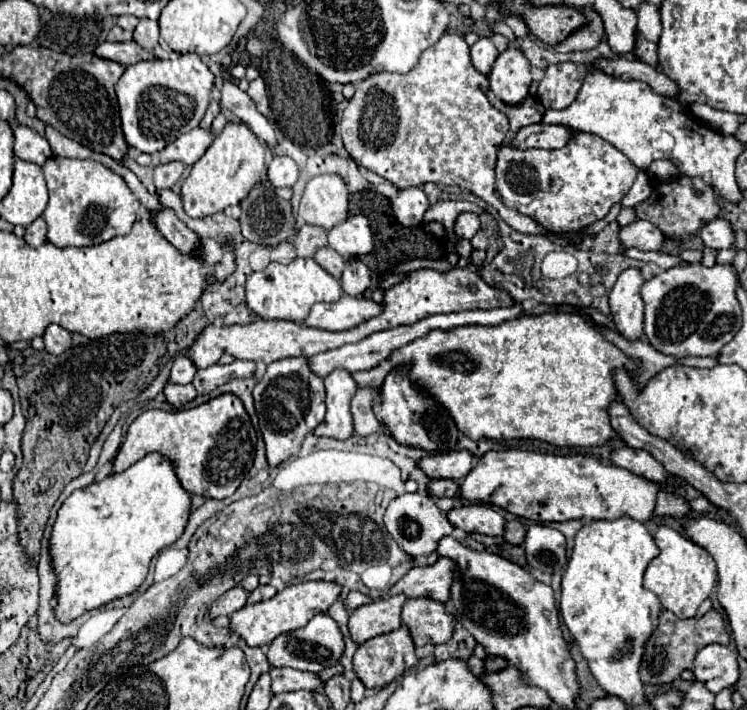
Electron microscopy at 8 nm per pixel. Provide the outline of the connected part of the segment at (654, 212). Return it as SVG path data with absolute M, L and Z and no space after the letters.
M679 176L671 182L657 184L653 194L645 202L637 204L635 210L637 210L637 218L649 220L655 226L659 226L663 234L671 234L683 240L695 236L701 228L701 222L711 222L715 216L719 216L719 206L715 202L715 194L711 186L707 186L701 178L689 178L689 176Z

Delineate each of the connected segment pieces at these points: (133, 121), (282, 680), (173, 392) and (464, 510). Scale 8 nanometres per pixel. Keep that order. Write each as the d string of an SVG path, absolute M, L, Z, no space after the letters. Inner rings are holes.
M181 54L175 60L143 60L125 70L117 82L121 126L129 146L155 154L177 136L199 126L211 100L215 76L197 54Z
M271 668L271 692L289 692L289 690L317 690L323 682L313 672L301 672L293 668Z
M167 384L165 386L165 396L167 396L167 402L175 408L181 408L183 404L191 402L197 398L197 390L191 386L191 384L185 384L185 386L179 386L179 384Z
M469 504L453 508L447 518L449 522L453 522L455 528L461 528L467 534L479 532L485 536L501 536L505 530L503 516L487 504Z

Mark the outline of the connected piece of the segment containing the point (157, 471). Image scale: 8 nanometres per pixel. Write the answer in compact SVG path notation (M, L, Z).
M147 454L121 474L111 474L101 482L93 482L87 488L75 490L59 508L57 520L49 536L49 556L55 572L55 618L61 624L73 622L77 616L107 606L109 600L117 600L133 594L145 580L151 558L165 546L171 546L185 530L191 512L191 494L179 484L173 464L161 454Z

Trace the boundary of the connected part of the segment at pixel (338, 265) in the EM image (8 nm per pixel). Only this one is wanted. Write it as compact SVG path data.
M319 248L317 254L315 254L315 260L321 268L325 268L329 274L333 274L333 278L341 278L341 272L343 272L343 266L345 266L345 260L333 250L333 248Z

